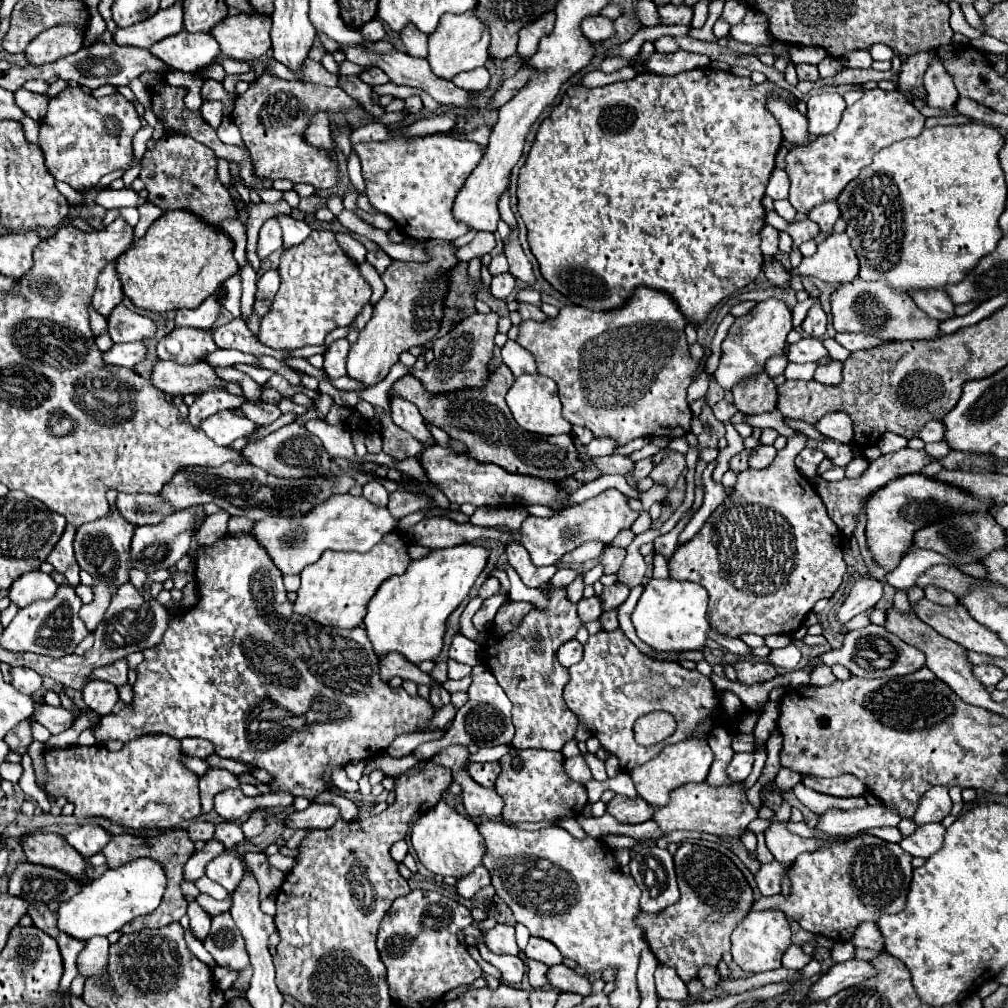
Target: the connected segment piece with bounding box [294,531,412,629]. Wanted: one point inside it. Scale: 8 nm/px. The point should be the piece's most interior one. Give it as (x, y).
(335, 590)

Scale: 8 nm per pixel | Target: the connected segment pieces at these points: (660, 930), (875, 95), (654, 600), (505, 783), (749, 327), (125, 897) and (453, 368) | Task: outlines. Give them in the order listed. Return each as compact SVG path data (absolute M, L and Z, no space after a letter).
M680 843L678 851L674 853L674 867L680 890L680 901L666 907L662 915L642 915L638 917L638 925L644 929L646 941L650 951L656 955L656 959L672 969L676 969L678 977L688 983L696 979L698 969L704 965L718 965L722 959L722 953L730 951L730 935L734 927L748 915L752 899L752 889L748 887L744 875L738 871L738 867L722 853L696 845L696 843Z
M872 89L860 101L846 107L836 131L812 139L804 147L794 147L786 155L790 177L790 203L798 213L808 215L816 205L838 199L844 187L872 163L872 155L894 141L918 137L924 129L924 115L898 91Z
M650 579L632 613L636 635L654 651L702 651L710 623L706 619L708 593L698 583L674 579Z
M510 749L498 759L502 771L494 783L494 791L504 799L502 819L508 823L520 821L554 821L564 817L578 817L588 803L584 785L572 781L564 769L564 755L544 749Z
M764 299L754 305L754 309L742 317L736 317L724 343L722 343L722 357L720 365L714 371L716 383L726 391L732 389L738 381L750 379L764 369L768 357L784 353L786 349L786 335L792 329L792 313L782 299Z
M134 859L128 865L122 865L118 869L108 869L100 879L90 881L88 885L84 885L80 889L78 895L74 895L74 899L68 899L64 903L60 903L58 907L58 929L74 939L90 939L94 935L110 935L112 931L120 931L122 925L130 923L132 919L140 917L140 915L148 915L152 913L158 905L160 905L160 897L166 889L166 873L162 871L160 863L150 861L150 859Z
M474 313L470 317L466 317L460 325L456 325L448 335L440 337L434 341L434 361L428 363L428 367L420 373L412 373L416 375L416 379L422 383L422 387L432 393L452 393L452 391L460 391L460 389L474 389L474 387L484 387L488 383L488 363L492 359L492 349L494 349L494 335L496 335L496 325L498 325L498 315L496 313Z

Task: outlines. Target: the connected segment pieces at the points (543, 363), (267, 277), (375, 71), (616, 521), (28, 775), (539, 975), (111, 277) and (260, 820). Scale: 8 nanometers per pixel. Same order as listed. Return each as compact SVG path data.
M638 285L636 291L632 293L632 297L628 299L628 303L624 303L624 307L620 307L620 309L612 309L612 311L590 311L590 309L584 309L584 307L578 307L578 305L568 305L568 307L560 309L560 315L558 317L546 319L544 323L522 321L520 335L518 335L516 341L534 355L536 365L538 365L538 373L556 381L556 385L558 385L558 397L562 401L562 415L572 425L588 427L588 429L592 429L594 437L614 437L618 441L618 445L626 445L628 441L632 441L636 437L644 437L644 435L648 435L648 437L656 437L656 435L660 435L660 437L682 437L682 435L690 433L692 411L690 411L688 401L686 401L686 389L694 381L694 373L700 367L700 361L694 361L690 357L688 341L686 341L686 333L684 333L684 327L686 325L688 325L688 319L680 313L676 301L666 291L658 291L658 289L652 289L652 287L646 287L646 285Z
M270 269L266 271L260 279L258 279L258 293L256 297L264 297L264 299L272 299L278 291L280 285L280 273L278 269Z
M374 67L369 71L365 71L359 75L359 78L370 85L371 87L376 85L382 85L390 81L389 77L381 69Z
M606 489L600 495L584 501L582 505L568 507L560 511L554 517L528 517L522 523L522 545L532 557L532 563L552 565L556 563L564 553L574 551L576 547L588 543L588 541L602 541L604 545L610 545L614 537L622 529L630 529L630 525L638 519L638 513L630 509L628 499L618 489Z
M28 752L22 755L21 765L24 772L19 779L19 787L26 795L29 795L37 801L39 807L44 813L48 813L50 811L50 803L46 793L40 790L36 785L35 774L32 767L32 759L28 755Z
M520 953L520 959L526 961L528 965L528 981L534 989L540 989L540 987L546 987L548 985L548 979L546 979L546 973L548 973L548 967L538 963L538 961L532 961L532 959L526 959L524 953Z
M108 263L106 269L102 271L102 275L98 277L98 291L94 293L92 307L102 317L108 319L112 309L120 303L122 303L122 289L120 289L120 283L118 283L118 275L114 271L114 263Z
M252 811L250 817L248 817L248 821L242 823L240 827L242 827L246 839L254 839L256 835L262 833L264 825L266 825L266 811Z

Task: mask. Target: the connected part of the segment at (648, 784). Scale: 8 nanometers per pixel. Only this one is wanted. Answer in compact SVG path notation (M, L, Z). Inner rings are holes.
M686 739L682 743L664 747L654 759L650 759L644 765L632 769L630 777L636 785L638 795L644 801L648 801L654 807L662 807L662 805L668 803L672 787L678 787L678 785L684 785L684 783L690 783L690 781L692 783L702 783L706 779L708 771L710 771L712 759L714 759L712 749L708 747L706 739Z

